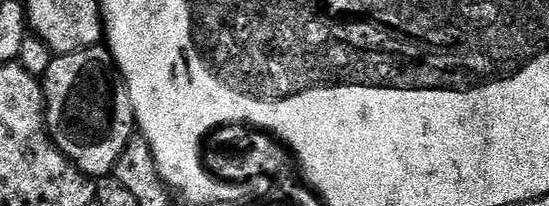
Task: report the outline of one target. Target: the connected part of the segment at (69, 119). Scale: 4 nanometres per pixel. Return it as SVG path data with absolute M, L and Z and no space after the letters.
M100 44L52 57L49 72L43 74L41 81L47 104L47 132L55 147L88 178L108 177L129 140L137 134L127 84L111 51Z

